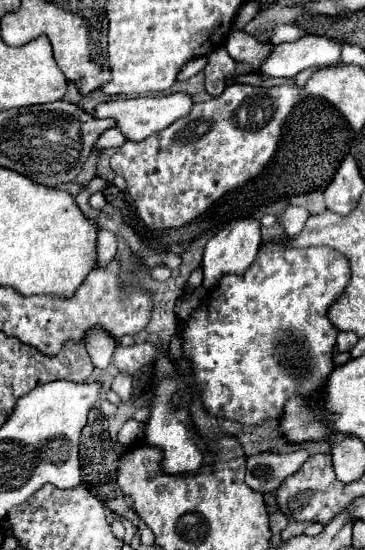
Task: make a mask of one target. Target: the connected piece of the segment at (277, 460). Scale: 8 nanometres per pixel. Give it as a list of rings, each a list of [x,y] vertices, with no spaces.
[[[293,450],[287,454],[261,452],[247,458],[245,484],[255,492],[275,492],[281,482],[295,474],[309,458],[307,450]]]

